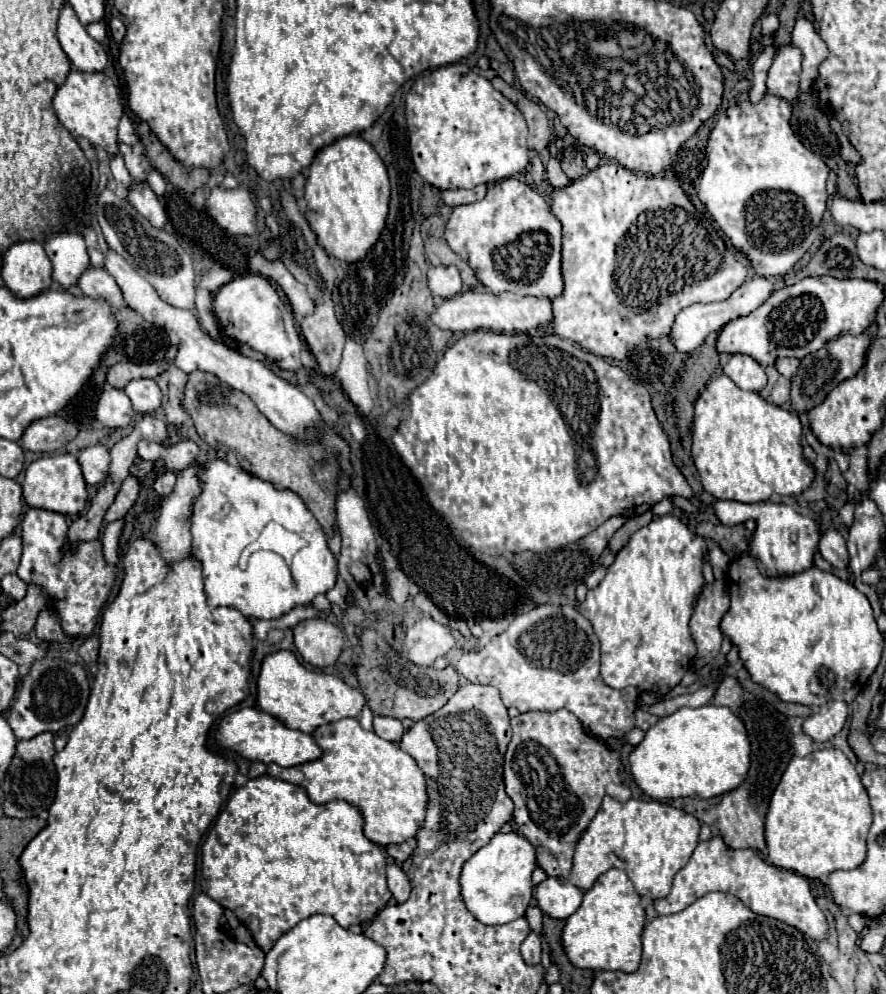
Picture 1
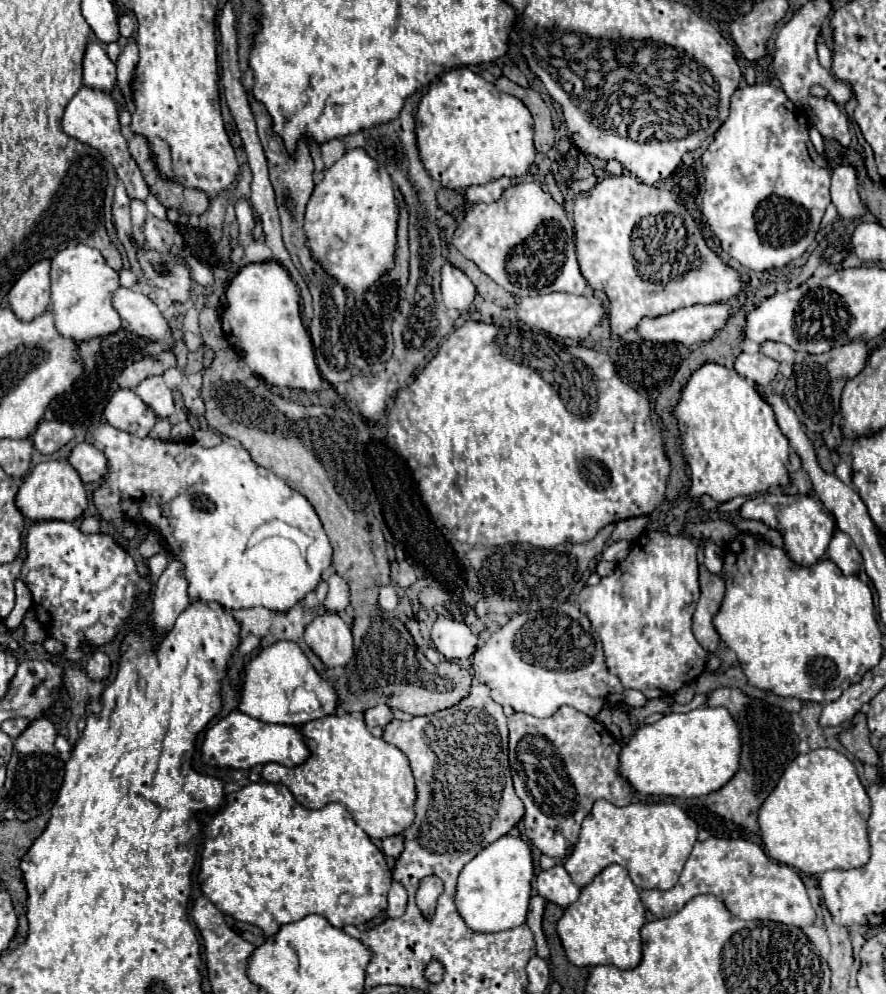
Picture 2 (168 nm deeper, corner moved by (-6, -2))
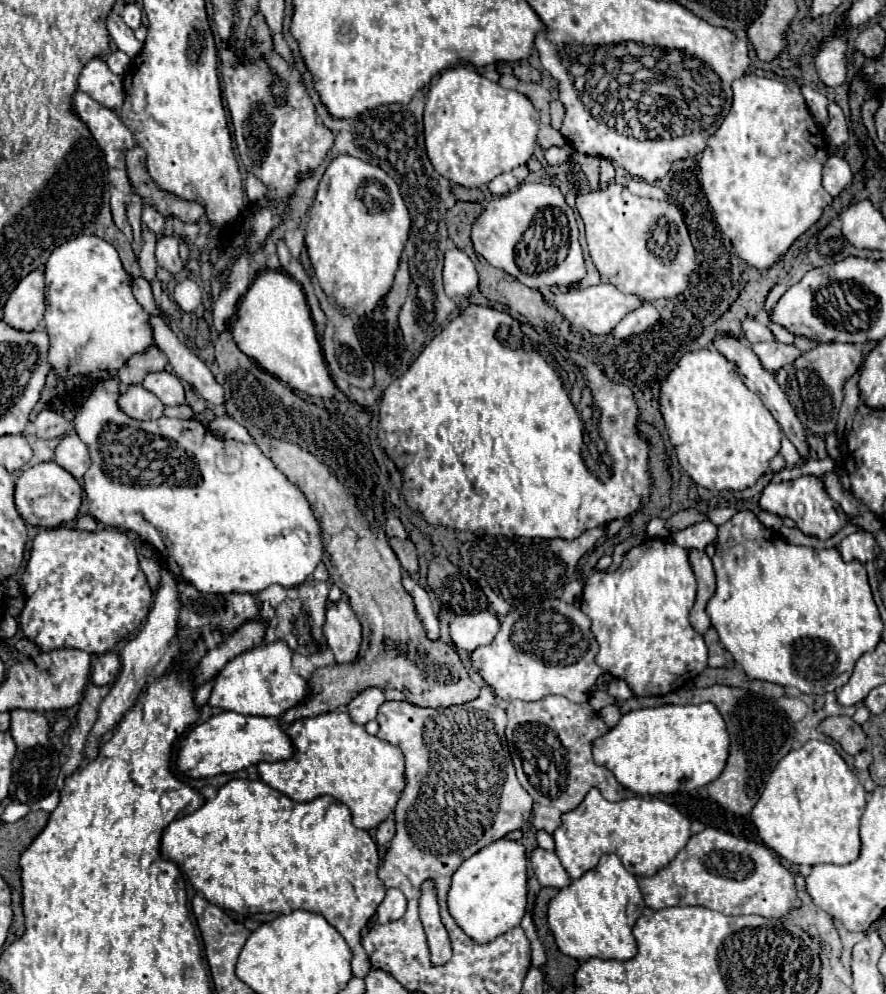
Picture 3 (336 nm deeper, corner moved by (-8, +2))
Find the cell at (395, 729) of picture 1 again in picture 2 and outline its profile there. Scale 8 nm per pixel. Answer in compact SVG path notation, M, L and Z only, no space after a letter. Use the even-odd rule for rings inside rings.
M373 706L373 708L365 710L363 714L365 714L365 724L369 728L373 728L373 726L381 726L383 728L393 718L389 706Z

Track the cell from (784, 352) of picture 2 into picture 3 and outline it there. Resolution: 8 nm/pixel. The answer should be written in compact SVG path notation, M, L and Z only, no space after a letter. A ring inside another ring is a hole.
M745 320L743 322L743 332L745 332L745 336L747 336L747 340L751 344L753 342L773 342L775 340L773 332L765 324L761 324L757 320Z

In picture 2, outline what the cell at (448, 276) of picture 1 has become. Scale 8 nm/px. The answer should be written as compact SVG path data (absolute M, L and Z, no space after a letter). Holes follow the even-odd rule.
M449 262L443 264L443 270L441 270L441 292L443 292L445 306L455 308L459 312L465 312L477 294L467 274L451 266Z

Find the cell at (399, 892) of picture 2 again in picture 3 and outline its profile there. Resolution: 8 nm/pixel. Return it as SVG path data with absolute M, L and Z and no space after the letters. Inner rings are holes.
M389 888L385 900L377 908L377 922L387 924L387 922L393 922L393 920L399 920L405 914L405 908L407 908L405 894L397 888Z

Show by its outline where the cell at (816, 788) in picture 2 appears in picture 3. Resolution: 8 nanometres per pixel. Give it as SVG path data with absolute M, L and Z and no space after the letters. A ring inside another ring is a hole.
M819 740L791 750L771 772L751 820L767 848L791 864L849 864L859 858L859 824L865 810L865 788L837 750Z

